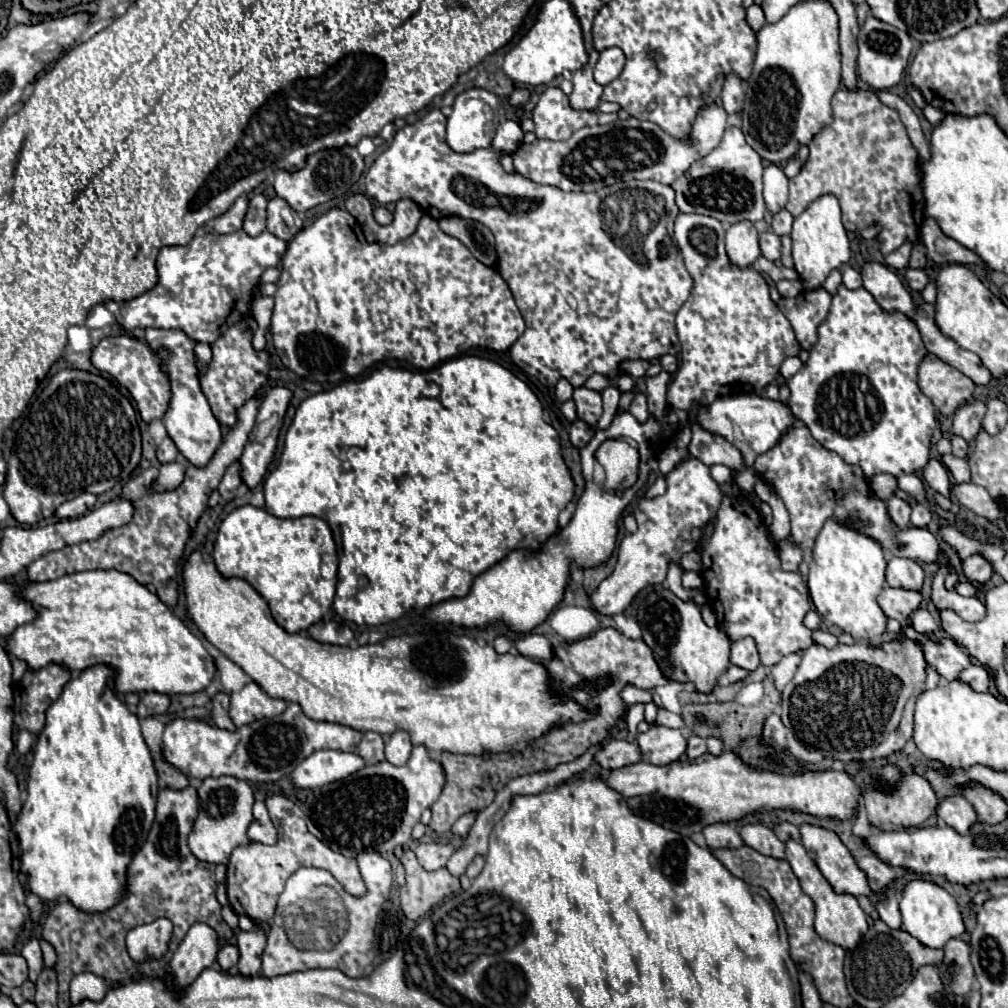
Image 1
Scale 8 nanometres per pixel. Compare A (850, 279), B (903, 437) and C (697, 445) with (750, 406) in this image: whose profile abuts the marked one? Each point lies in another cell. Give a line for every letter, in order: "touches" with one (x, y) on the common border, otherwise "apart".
A: apart
B: touches (791, 411)
C: touches (719, 435)

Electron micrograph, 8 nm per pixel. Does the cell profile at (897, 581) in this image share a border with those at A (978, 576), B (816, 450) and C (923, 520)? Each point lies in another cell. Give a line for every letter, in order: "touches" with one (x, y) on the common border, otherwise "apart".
A: apart
B: touches (908, 558)
C: apart

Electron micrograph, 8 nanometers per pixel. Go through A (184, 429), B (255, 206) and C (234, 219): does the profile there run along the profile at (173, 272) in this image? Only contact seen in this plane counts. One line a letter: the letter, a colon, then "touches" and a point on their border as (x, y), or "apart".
A: touches (172, 328)
B: touches (252, 235)
C: touches (227, 233)

